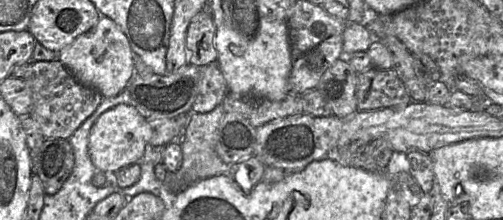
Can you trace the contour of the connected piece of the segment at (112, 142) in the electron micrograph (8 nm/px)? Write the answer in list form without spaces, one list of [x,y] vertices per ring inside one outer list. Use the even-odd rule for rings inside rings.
[[[119,104],[102,113],[94,122],[89,134],[89,156],[96,171],[115,173],[139,162],[144,155],[149,138],[148,121],[133,106]]]

